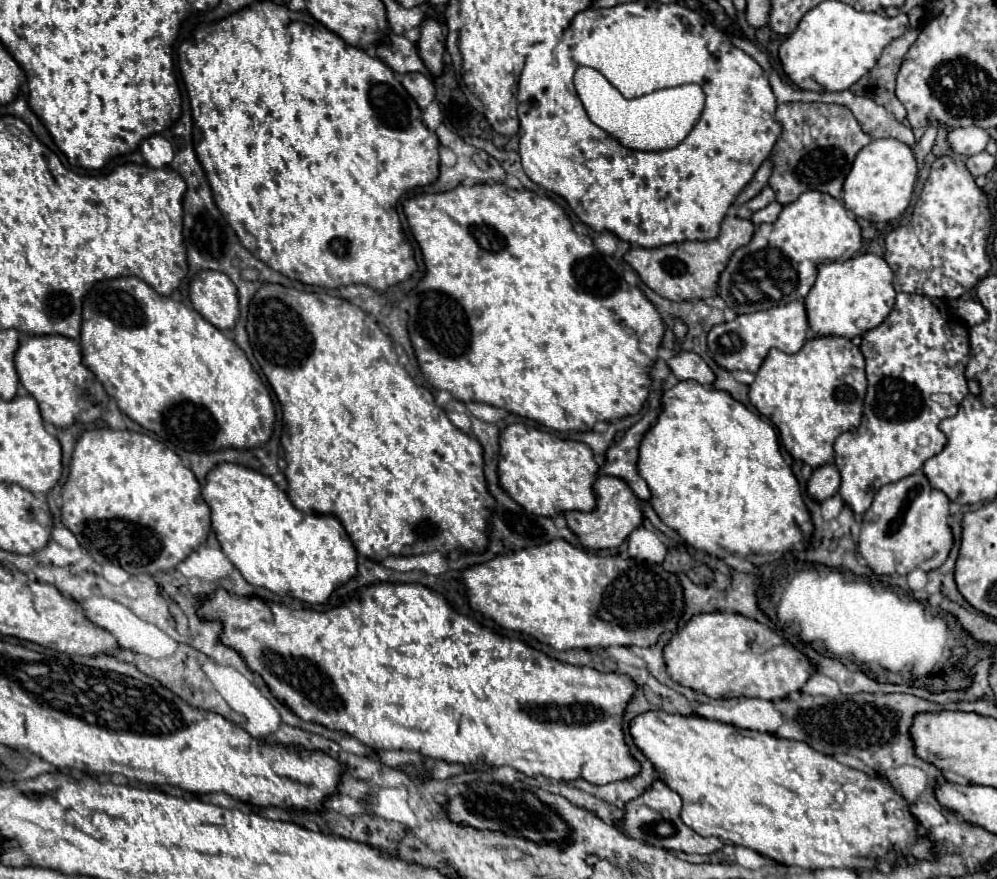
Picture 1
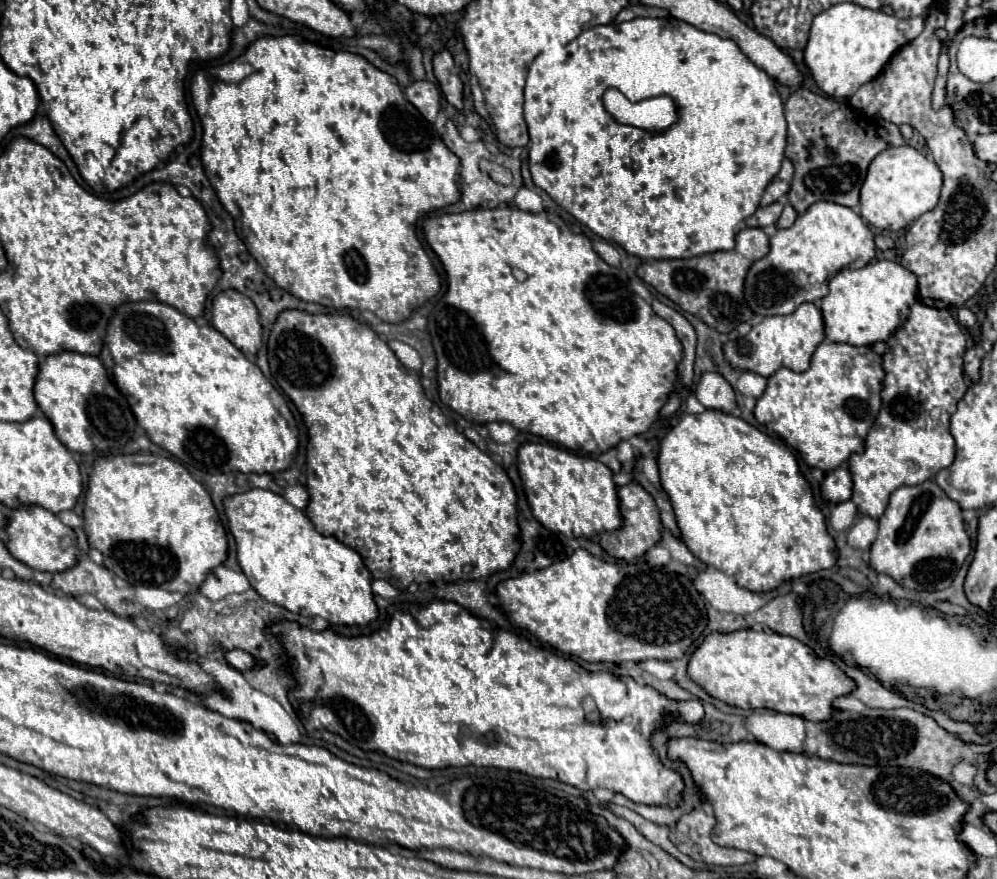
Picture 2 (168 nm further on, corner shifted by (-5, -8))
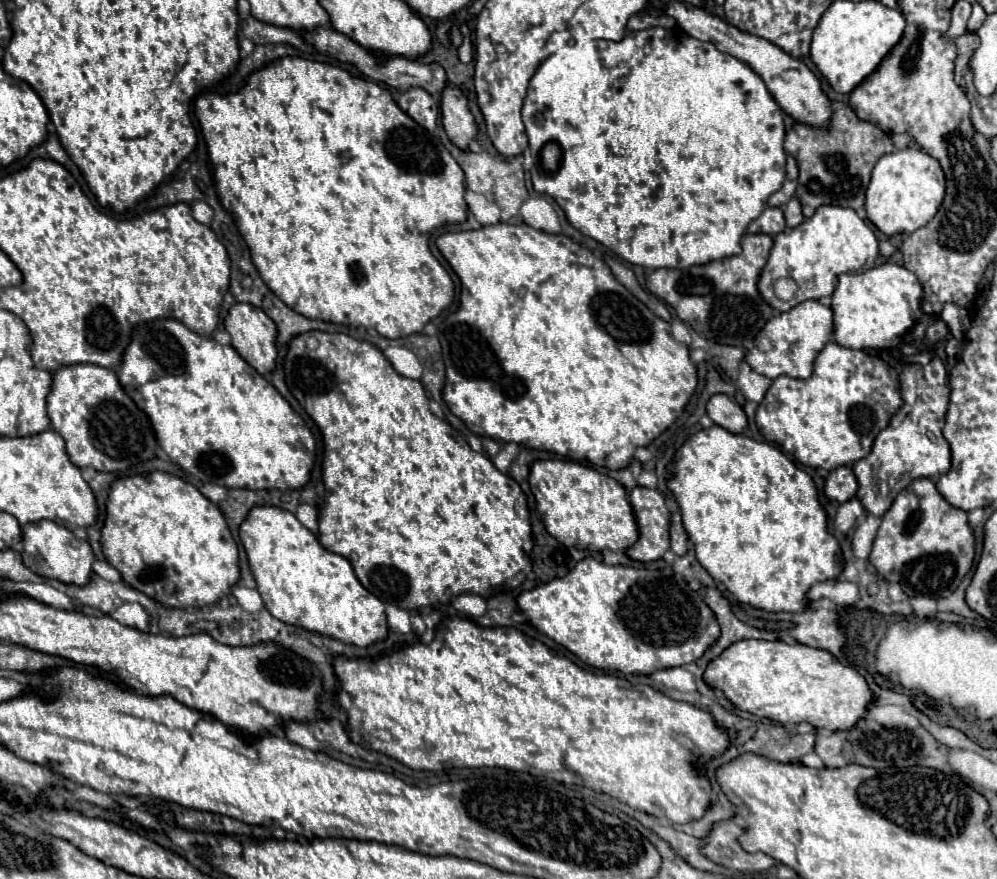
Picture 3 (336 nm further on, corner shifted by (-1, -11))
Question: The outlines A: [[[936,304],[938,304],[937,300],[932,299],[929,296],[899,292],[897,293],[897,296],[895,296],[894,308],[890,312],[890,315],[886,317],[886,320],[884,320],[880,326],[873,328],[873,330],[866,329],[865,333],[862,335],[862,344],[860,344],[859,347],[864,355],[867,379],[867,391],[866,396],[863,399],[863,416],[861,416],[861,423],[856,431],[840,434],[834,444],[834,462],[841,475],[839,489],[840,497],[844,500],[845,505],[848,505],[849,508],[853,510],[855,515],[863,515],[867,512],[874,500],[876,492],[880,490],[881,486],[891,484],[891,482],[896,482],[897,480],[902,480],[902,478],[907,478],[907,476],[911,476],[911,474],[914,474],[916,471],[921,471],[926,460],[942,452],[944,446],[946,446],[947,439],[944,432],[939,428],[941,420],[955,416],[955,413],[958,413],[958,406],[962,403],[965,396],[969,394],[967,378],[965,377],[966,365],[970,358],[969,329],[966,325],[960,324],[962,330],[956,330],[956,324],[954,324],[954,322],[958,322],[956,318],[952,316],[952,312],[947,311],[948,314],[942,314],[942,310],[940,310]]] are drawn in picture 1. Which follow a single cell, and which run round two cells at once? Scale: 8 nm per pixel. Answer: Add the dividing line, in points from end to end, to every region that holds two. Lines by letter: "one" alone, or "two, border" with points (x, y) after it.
A: one

